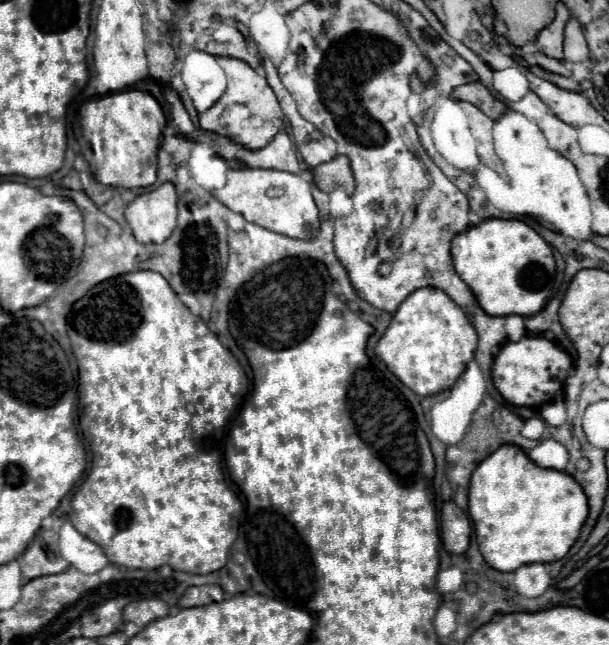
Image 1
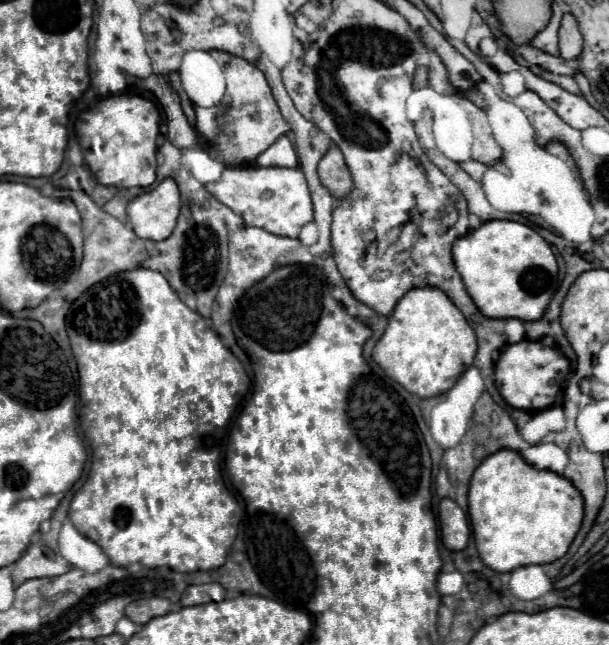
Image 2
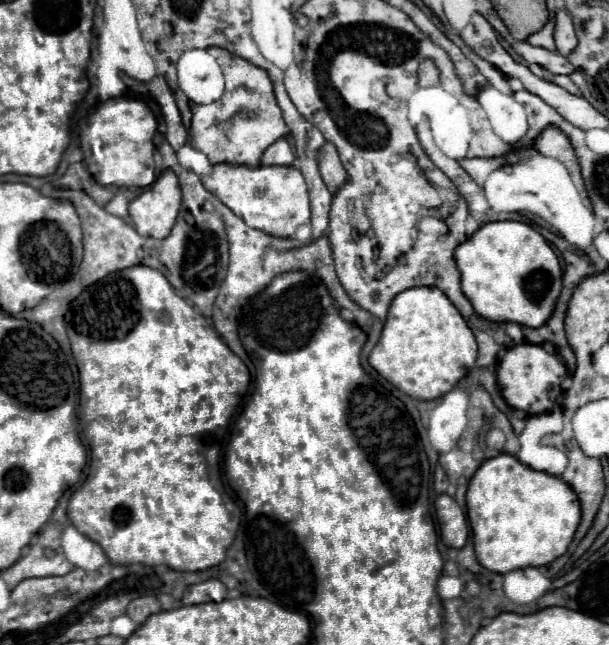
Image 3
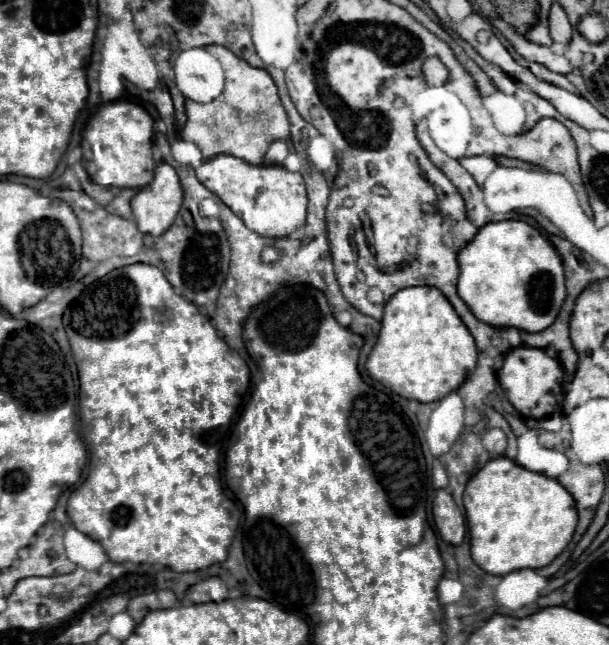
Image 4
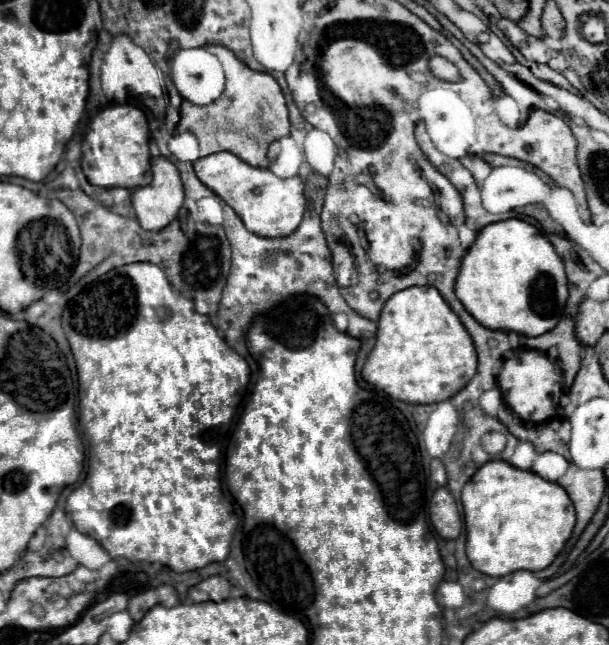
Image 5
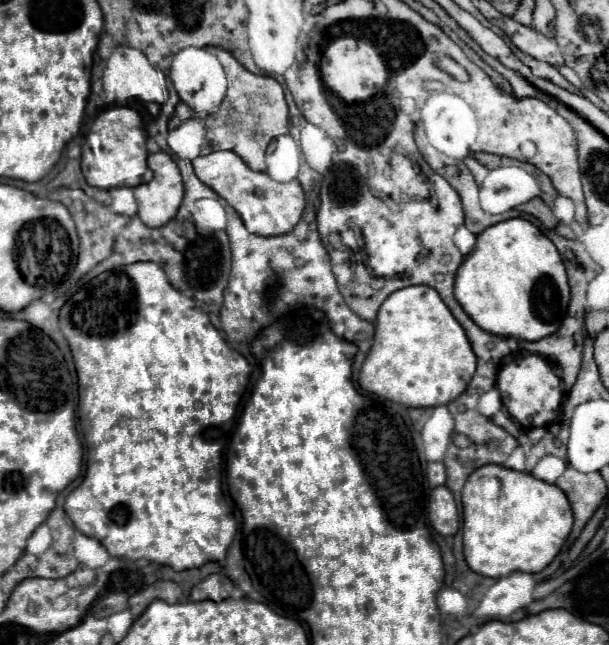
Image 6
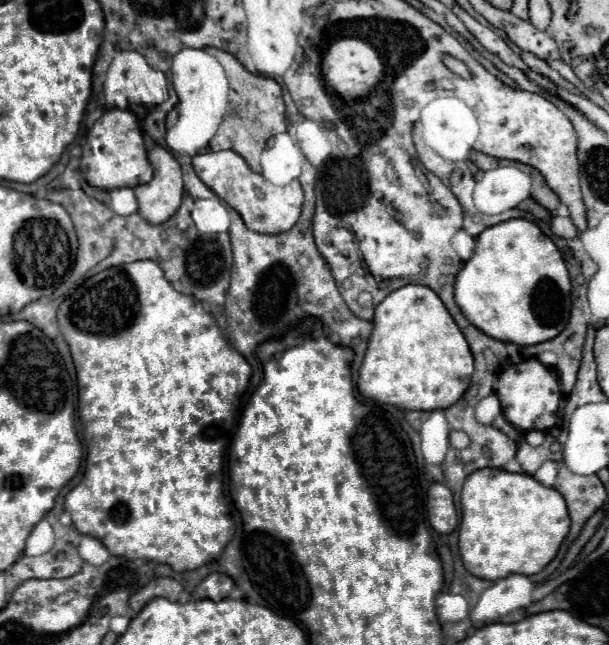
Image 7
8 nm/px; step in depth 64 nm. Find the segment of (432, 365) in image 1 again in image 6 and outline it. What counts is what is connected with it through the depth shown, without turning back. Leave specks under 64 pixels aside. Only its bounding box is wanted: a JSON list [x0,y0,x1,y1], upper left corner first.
[360,286,476,408]

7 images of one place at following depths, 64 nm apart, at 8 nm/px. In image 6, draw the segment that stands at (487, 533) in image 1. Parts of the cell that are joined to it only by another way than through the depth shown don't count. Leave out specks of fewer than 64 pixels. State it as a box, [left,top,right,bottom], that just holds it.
[462,464,572,578]

